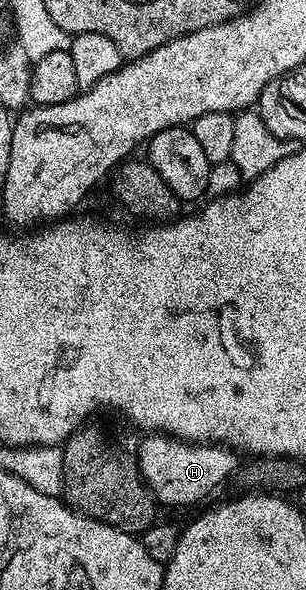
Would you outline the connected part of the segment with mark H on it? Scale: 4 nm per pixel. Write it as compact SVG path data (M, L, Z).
M145 435L136 446L141 478L158 506L197 505L217 488L224 486L239 468L234 450L216 443L190 443L168 435Z

